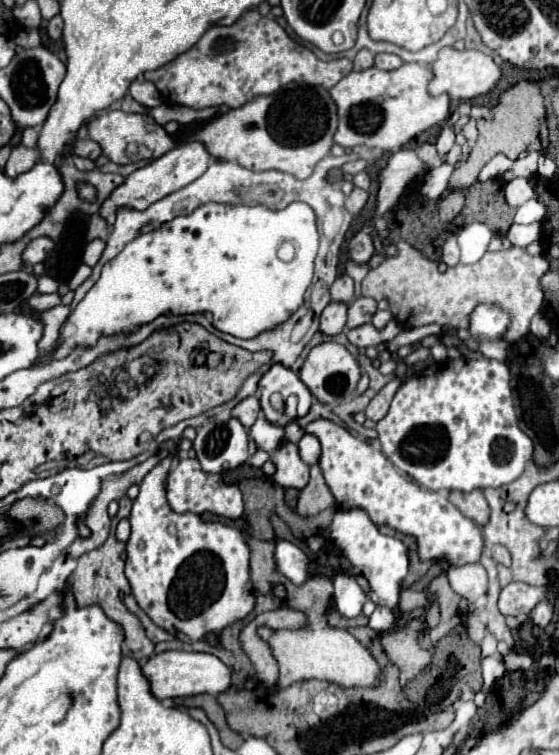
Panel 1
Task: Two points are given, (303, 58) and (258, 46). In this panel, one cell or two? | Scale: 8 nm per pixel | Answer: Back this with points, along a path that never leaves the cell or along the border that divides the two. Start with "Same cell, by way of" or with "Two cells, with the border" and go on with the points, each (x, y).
Same cell, by way of (262, 63)

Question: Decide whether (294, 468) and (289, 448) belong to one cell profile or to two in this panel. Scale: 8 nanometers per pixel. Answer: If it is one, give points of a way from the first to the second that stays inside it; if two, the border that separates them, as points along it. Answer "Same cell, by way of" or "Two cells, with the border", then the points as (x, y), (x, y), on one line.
Same cell, by way of (293, 459)

